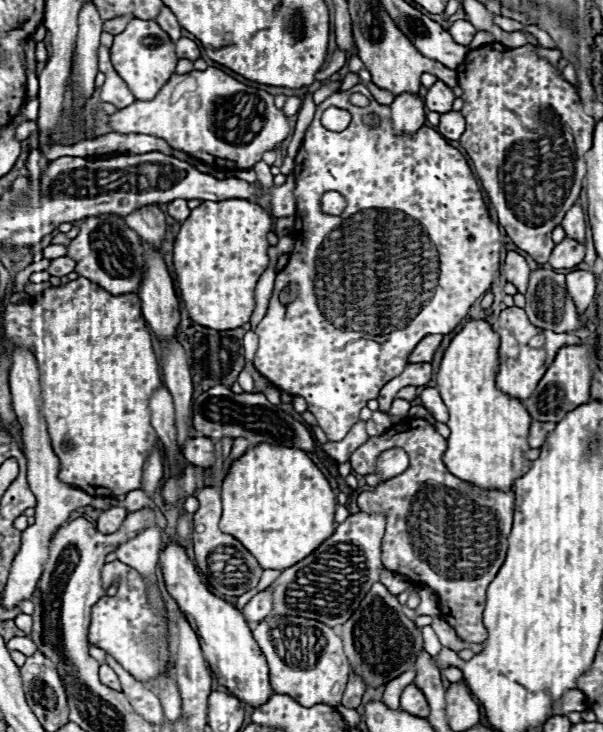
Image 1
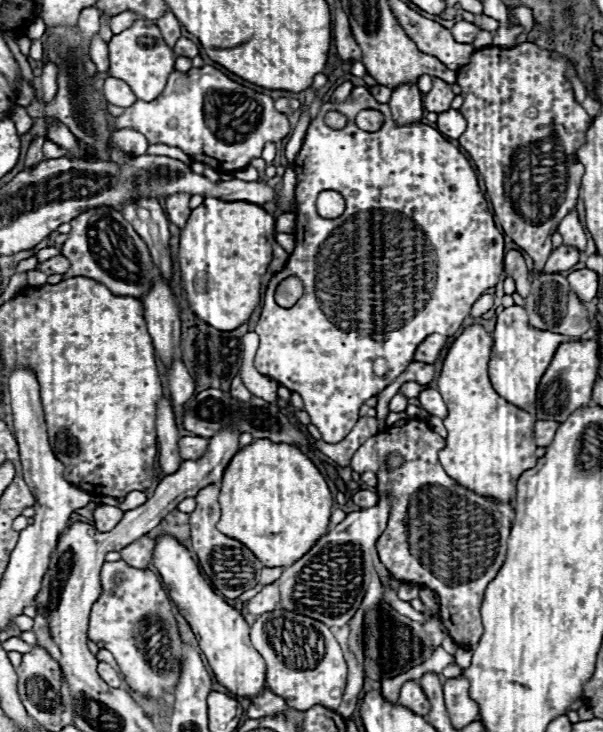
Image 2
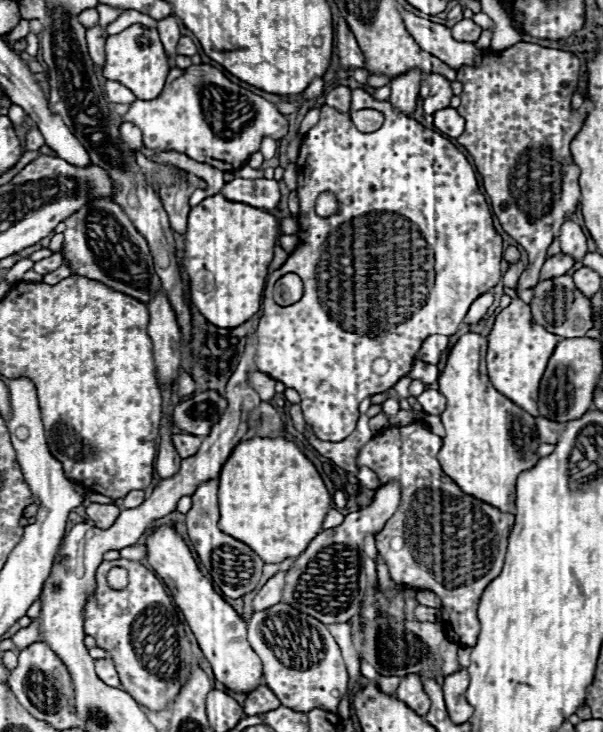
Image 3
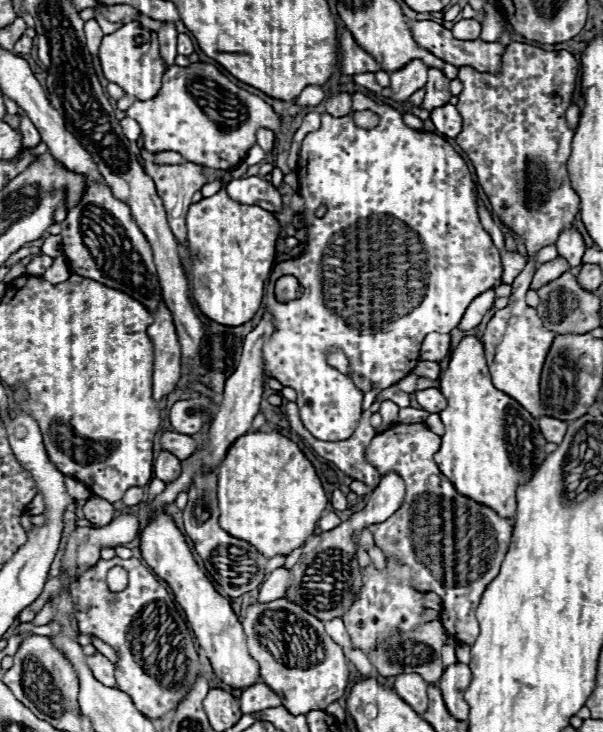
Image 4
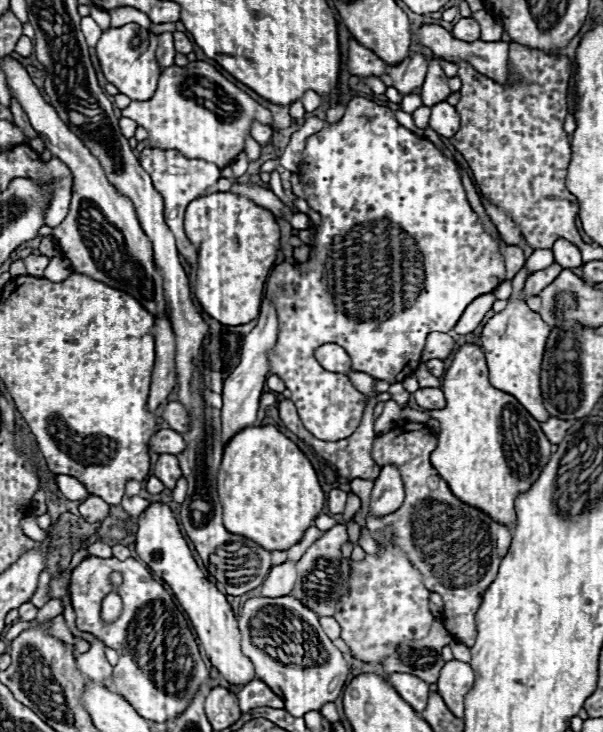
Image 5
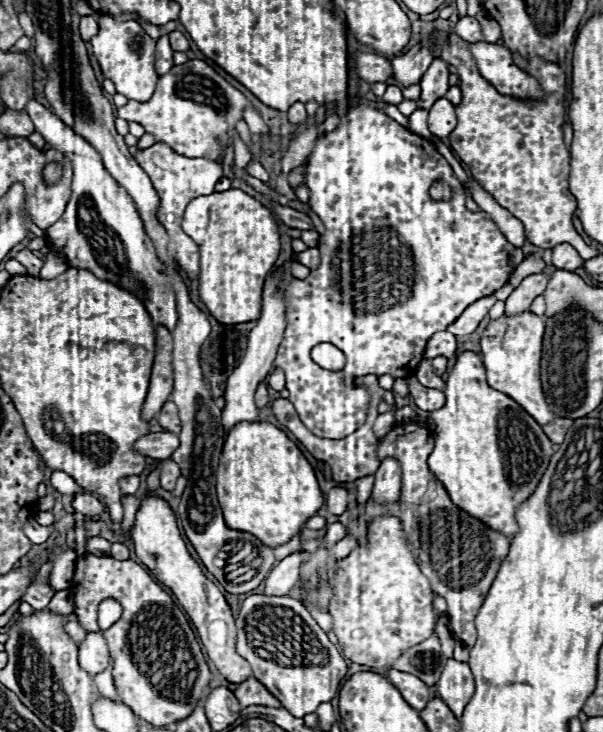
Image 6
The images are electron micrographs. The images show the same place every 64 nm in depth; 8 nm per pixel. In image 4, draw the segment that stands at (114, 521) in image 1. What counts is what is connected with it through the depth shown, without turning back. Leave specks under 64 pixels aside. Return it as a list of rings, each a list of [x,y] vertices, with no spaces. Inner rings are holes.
[[[90,498],[84,504],[84,516],[86,520],[90,520],[94,526],[106,526],[112,522],[116,510],[110,502],[102,500],[102,498]]]

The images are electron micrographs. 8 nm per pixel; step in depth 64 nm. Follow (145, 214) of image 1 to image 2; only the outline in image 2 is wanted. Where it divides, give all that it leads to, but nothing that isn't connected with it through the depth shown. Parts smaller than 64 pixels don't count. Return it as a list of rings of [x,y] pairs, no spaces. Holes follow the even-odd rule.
[[[142,198],[130,204],[124,204],[124,218],[134,226],[134,230],[140,234],[140,238],[148,244],[148,250],[154,258],[154,264],[160,268],[164,278],[172,284],[172,256],[168,250],[168,218],[160,206],[158,200]],[[140,212],[148,212],[148,218],[142,218]]]

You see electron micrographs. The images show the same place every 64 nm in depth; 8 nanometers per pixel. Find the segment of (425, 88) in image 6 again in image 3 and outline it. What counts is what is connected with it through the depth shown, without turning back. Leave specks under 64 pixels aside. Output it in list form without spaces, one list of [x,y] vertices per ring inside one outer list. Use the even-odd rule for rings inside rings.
[[[430,74],[428,76],[428,84],[430,84],[430,96],[424,100],[424,112],[426,114],[434,114],[438,110],[444,110],[450,106],[450,98],[454,96],[452,94],[452,88],[450,88],[450,82],[444,80],[444,76],[440,74]]]

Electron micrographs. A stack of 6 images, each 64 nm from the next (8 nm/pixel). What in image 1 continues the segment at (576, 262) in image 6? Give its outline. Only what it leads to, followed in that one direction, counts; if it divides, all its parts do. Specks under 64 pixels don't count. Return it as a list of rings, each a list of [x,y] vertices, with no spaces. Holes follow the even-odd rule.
[[[574,204],[564,220],[562,220],[562,228],[566,230],[568,238],[574,238],[578,242],[584,242],[584,232],[586,232],[586,218],[584,218],[584,210],[580,204]]]

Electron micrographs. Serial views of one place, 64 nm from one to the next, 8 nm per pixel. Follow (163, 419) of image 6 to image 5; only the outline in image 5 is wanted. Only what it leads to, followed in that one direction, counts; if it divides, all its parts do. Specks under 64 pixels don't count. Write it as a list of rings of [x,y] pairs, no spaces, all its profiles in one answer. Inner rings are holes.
[[[170,402],[166,408],[164,408],[164,414],[162,418],[170,424],[172,430],[184,434],[188,432],[188,424],[192,424],[192,418],[188,416],[188,410],[180,404],[180,402]]]

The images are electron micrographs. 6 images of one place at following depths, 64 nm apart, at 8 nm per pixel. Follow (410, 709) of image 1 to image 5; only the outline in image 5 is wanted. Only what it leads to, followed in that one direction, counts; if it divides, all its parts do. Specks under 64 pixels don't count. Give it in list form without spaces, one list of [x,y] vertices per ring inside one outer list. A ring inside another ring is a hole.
[[[392,674],[388,676],[390,684],[396,688],[396,692],[416,710],[422,712],[426,708],[428,702],[428,694],[430,694],[430,684],[426,684],[424,680],[420,680],[418,676],[412,674]]]

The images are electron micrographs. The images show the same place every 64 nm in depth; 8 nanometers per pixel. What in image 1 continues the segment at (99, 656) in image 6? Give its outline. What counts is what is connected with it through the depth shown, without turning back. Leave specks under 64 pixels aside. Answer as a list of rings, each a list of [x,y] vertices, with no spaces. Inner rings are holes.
[[[106,664],[100,666],[100,680],[102,680],[102,684],[108,684],[108,688],[112,688],[112,690],[122,690],[118,676],[116,676],[114,670],[112,670],[110,666],[106,666]]]

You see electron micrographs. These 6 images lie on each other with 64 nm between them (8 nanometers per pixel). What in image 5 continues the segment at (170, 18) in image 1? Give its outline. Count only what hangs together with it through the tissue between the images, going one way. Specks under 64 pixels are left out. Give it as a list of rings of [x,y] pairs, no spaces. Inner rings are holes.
[[[162,32],[162,34],[158,34],[158,38],[160,38],[160,44],[156,50],[156,58],[158,58],[160,68],[168,68],[174,64],[174,56],[176,56],[174,36],[172,36],[172,32]]]

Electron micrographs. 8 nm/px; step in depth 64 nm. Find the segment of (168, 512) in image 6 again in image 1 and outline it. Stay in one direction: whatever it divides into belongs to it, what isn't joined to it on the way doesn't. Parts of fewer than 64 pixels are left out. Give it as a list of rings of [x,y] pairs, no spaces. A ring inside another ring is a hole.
[[[168,544],[160,552],[160,566],[164,572],[166,588],[170,596],[178,602],[180,610],[186,614],[190,626],[196,630],[202,652],[218,682],[226,686],[232,696],[236,696],[240,702],[252,708],[266,704],[268,696],[274,694],[272,686],[268,684],[268,664],[240,610],[236,610],[232,604],[214,596],[208,590],[208,586],[200,580],[196,566],[190,562],[186,550],[178,544]]]

